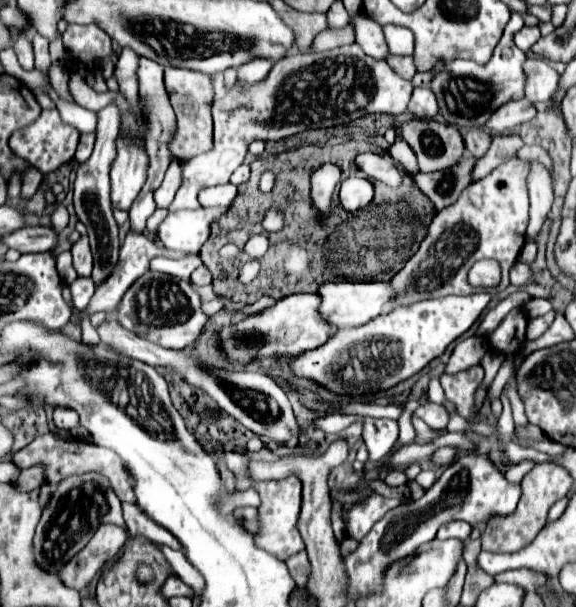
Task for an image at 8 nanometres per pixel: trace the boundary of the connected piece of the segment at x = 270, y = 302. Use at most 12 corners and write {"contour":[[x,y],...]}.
{"contour":[[271,296],[259,298],[255,304],[243,308],[247,314],[263,312],[279,302]]}

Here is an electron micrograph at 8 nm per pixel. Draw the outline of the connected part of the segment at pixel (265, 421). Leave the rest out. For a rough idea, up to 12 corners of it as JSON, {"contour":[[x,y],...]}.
{"contour":[[121,328],[103,344],[177,372],[255,434],[287,442],[303,430],[287,394],[261,372],[211,366]]}

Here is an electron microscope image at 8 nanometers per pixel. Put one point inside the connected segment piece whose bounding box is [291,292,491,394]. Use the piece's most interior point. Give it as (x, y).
(391, 348)

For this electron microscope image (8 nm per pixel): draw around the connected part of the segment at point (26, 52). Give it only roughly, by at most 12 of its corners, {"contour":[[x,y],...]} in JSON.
{"contour":[[11,32],[17,38],[15,52],[25,70],[33,70],[33,48],[25,32]]}

